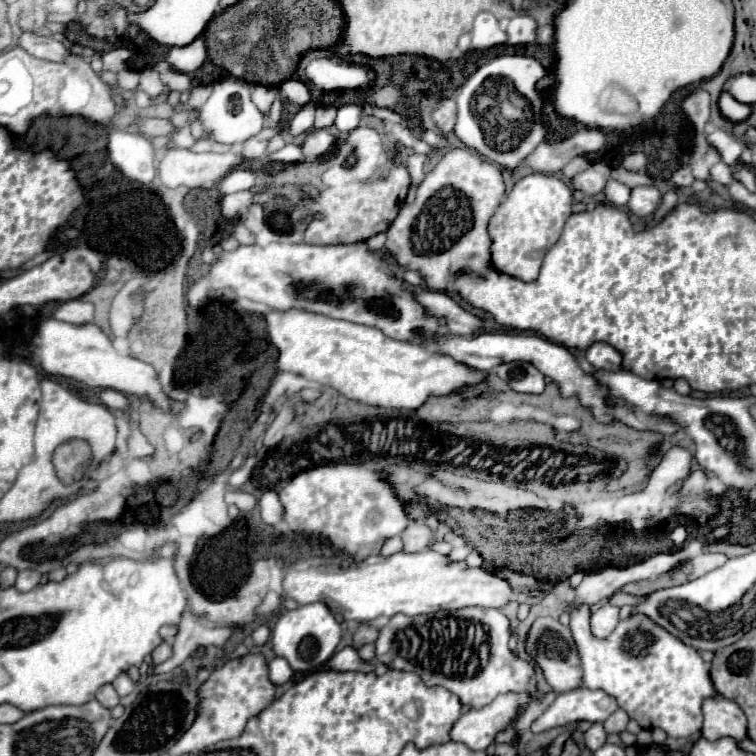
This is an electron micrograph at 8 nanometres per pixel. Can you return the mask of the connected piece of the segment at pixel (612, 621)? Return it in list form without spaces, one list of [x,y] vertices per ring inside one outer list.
[[[601,606],[593,616],[591,616],[591,634],[595,638],[607,638],[619,622],[619,608],[615,606]]]

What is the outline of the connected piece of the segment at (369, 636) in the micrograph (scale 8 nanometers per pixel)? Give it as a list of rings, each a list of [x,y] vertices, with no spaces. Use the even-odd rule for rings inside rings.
[[[361,624],[361,626],[357,626],[357,630],[353,632],[353,648],[355,650],[359,650],[361,646],[365,646],[365,644],[373,644],[375,640],[377,640],[377,628],[375,626],[367,626],[367,624]]]

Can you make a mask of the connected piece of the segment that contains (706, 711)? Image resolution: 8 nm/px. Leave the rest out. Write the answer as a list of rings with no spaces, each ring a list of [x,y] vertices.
[[[709,698],[703,702],[703,730],[701,734],[707,740],[719,740],[719,738],[733,738],[737,742],[749,738],[747,734],[747,718],[743,710],[727,698]]]

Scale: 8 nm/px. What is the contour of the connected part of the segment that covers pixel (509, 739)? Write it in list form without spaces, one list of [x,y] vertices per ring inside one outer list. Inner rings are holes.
[[[519,716],[515,720],[511,720],[501,732],[497,732],[495,744],[513,744],[517,740],[517,720],[519,720]]]

